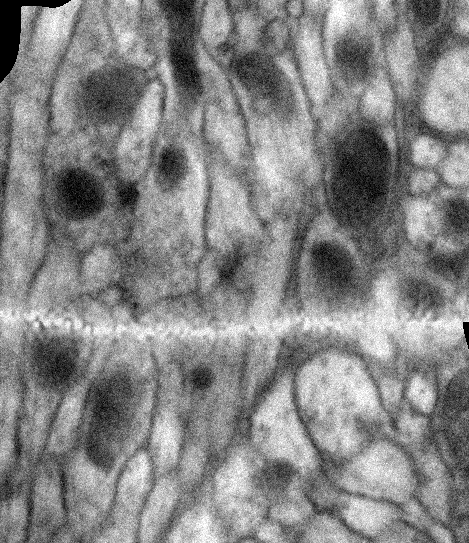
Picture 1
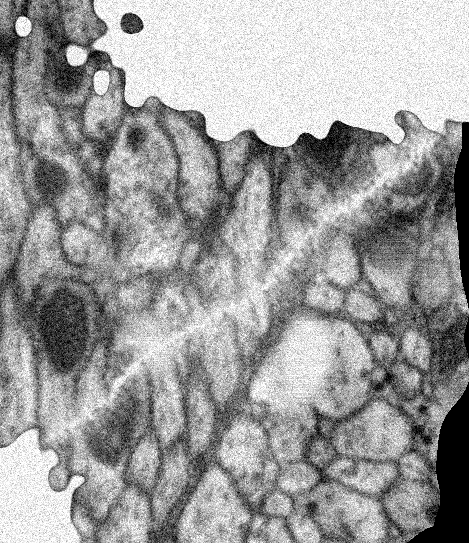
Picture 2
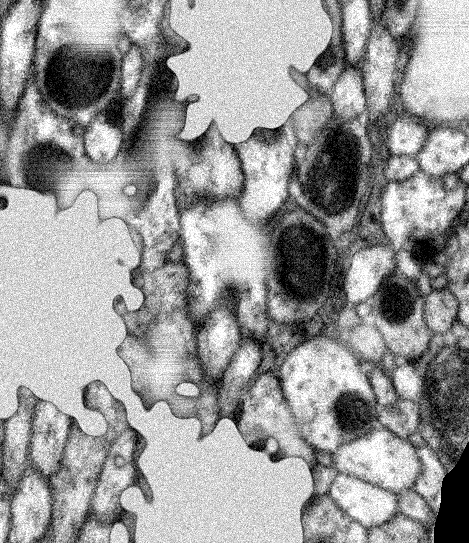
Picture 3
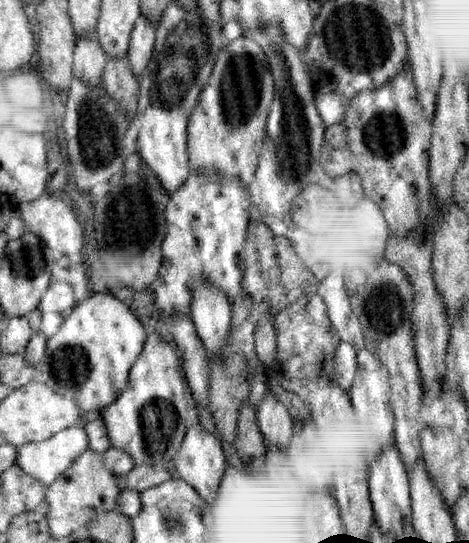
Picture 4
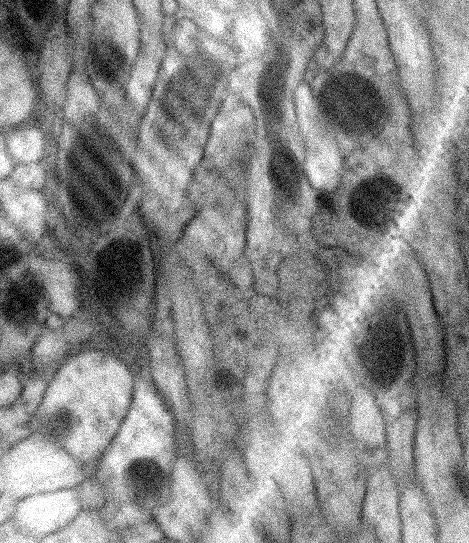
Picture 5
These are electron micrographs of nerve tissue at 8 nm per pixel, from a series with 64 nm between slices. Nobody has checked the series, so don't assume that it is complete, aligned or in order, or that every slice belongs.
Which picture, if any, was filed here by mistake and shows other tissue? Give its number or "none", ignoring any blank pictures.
none

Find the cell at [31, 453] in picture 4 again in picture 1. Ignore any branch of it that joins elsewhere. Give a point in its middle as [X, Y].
[369, 519]

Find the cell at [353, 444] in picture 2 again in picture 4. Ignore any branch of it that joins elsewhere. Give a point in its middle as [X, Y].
[32, 415]

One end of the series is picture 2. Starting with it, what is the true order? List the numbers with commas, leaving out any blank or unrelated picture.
2, 1, 5, 3, 4

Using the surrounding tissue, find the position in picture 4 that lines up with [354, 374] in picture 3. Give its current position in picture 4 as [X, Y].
[70, 326]

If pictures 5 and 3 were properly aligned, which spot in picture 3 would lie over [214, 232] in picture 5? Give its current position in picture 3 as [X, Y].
[209, 209]

